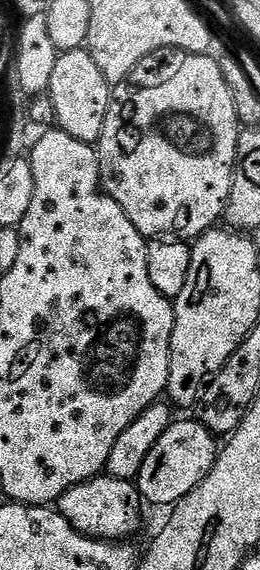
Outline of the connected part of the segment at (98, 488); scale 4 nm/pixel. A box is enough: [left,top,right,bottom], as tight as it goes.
[56,474,144,542]

